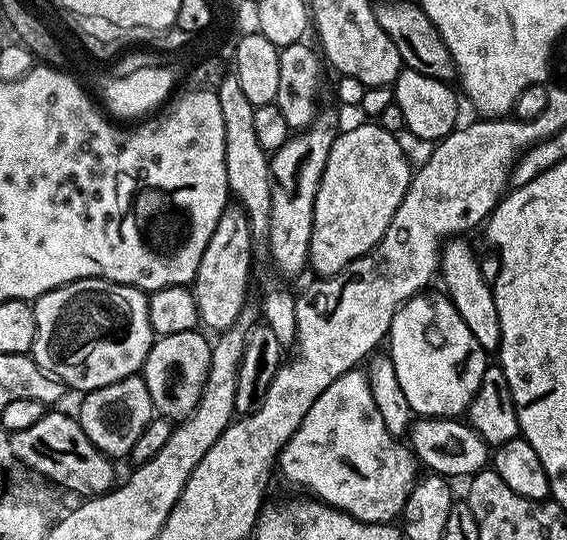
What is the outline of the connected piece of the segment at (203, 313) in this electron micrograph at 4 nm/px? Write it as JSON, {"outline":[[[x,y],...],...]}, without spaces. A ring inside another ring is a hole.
{"outline":[[[234,202],[228,203],[217,220],[213,238],[209,238],[209,246],[205,246],[205,254],[201,254],[201,266],[197,266],[193,281],[199,322],[208,333],[227,332],[240,323],[239,315],[247,302],[247,283],[251,280],[251,247],[253,241],[245,210]]]}

